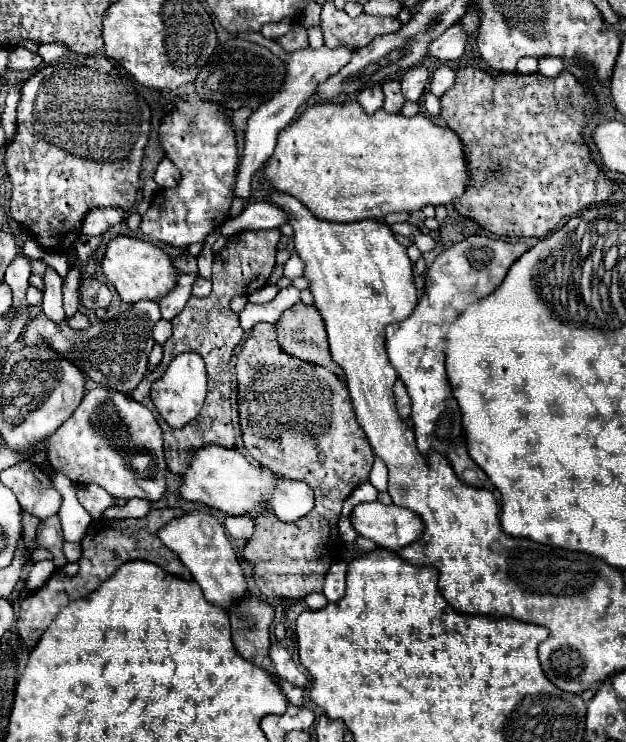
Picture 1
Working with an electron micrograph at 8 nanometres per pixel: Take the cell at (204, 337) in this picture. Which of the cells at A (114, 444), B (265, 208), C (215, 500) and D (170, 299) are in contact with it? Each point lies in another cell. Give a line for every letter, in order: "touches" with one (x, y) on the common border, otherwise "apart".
A: touches (157, 423)
B: touches (254, 229)
C: touches (204, 447)
D: touches (183, 307)

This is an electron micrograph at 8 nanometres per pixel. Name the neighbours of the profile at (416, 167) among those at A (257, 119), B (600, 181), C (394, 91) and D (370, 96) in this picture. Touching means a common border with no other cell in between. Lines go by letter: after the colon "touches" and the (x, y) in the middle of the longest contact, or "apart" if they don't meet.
A: touches (276, 143)
B: touches (465, 159)
C: touches (389, 112)
D: touches (364, 109)

